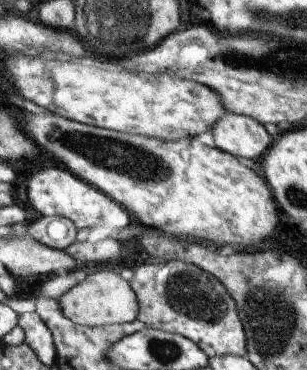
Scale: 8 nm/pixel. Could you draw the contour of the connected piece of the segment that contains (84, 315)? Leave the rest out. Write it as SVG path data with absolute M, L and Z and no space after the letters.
M108 268L89 271L88 276L76 288L62 295L60 305L64 313L72 321L86 326L124 325L130 323L139 315L139 301L135 291L131 289L118 273L108 271Z

